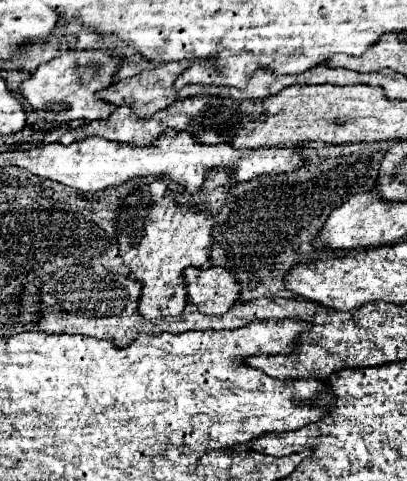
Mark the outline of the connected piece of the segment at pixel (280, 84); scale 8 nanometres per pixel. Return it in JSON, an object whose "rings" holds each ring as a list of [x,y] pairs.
{"rings":[[[259,71],[255,73],[255,77],[251,77],[251,81],[247,83],[247,89],[239,91],[237,87],[205,87],[207,93],[211,95],[223,95],[223,97],[231,97],[231,99],[261,99],[261,97],[269,97],[279,93],[285,87],[285,79],[277,79],[275,75],[267,73],[267,71]]]}

